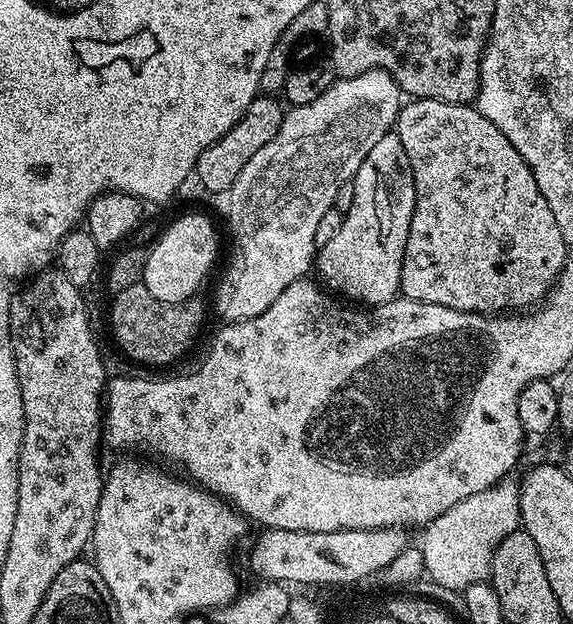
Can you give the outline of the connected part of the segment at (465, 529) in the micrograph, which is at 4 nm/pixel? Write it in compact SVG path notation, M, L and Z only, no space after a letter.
M509 475L502 478L496 485L457 502L450 510L446 510L440 517L434 519L425 526L426 531L420 546L424 559L425 576L429 577L446 591L465 592L470 585L485 582L491 571L491 557L497 549L500 541L508 537L512 532L519 530L521 515L519 513L519 478Z

